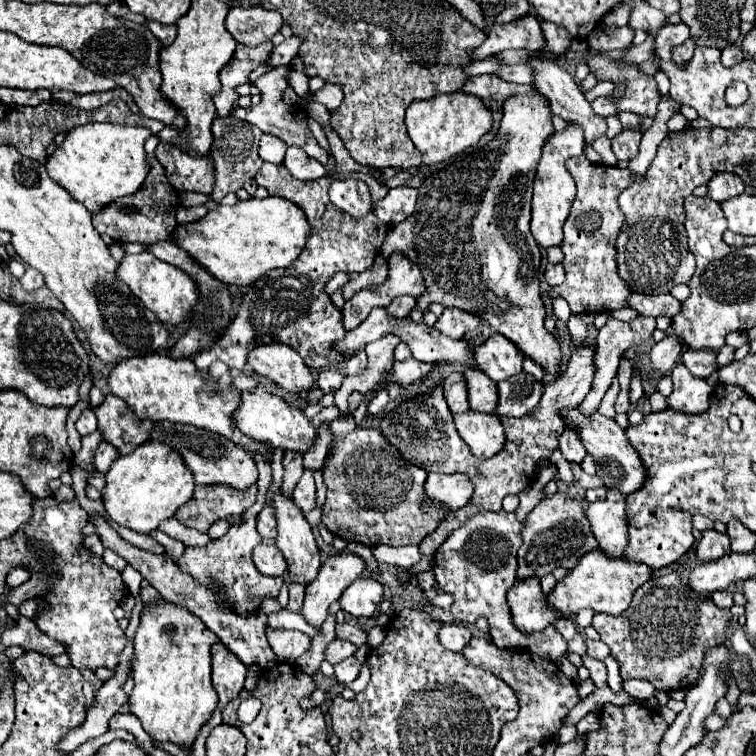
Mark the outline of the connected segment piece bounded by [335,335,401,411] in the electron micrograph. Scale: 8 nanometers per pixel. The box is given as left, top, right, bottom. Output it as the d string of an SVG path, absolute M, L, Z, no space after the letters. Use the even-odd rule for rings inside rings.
M385 335L383 339L377 339L365 345L365 351L369 357L365 371L361 371L359 375L347 375L343 381L343 387L335 393L335 405L341 411L345 411L347 407L345 405L347 391L369 391L391 372L394 351L400 342L396 335Z

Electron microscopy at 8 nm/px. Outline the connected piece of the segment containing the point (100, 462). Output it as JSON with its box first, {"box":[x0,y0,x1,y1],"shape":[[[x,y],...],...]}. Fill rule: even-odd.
{"box":[95,441,119,473],"shape":[[[101,441],[101,443],[99,443],[99,449],[97,449],[97,453],[95,453],[95,469],[101,471],[101,473],[105,473],[105,471],[109,469],[111,461],[117,459],[117,457],[119,457],[119,453],[115,451],[115,447],[111,447],[109,443]]]}

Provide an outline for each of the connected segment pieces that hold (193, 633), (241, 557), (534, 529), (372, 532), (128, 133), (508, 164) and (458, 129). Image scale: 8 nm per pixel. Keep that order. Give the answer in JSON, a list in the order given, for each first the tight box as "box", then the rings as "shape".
[{"box":[129,601,219,747],"shape":[[[159,601],[149,603],[143,607],[141,623],[135,637],[135,649],[133,649],[133,679],[135,689],[129,697],[131,713],[139,717],[143,729],[151,735],[155,741],[171,741],[183,747],[191,747],[199,729],[205,725],[205,721],[211,717],[213,709],[217,707],[217,695],[211,685],[211,647],[219,643],[219,637],[215,637],[205,623],[193,615],[187,607],[179,603]]]},{"box":[177,507,285,615],"shape":[[[249,507],[241,515],[241,521],[231,525],[225,537],[213,541],[207,547],[187,547],[185,555],[177,561],[183,571],[187,571],[189,575],[195,575],[195,579],[199,579],[205,587],[209,587],[209,579],[223,583],[225,593],[221,593],[219,597],[239,615],[249,615],[251,611],[259,609],[263,597],[277,597],[279,589],[285,583],[279,577],[265,577],[255,569],[251,559],[251,549],[257,539],[251,539],[251,531],[255,531],[255,527],[251,525],[251,507]]]},{"box":[517,489,599,579],"shape":[[[559,489],[557,493],[545,497],[529,515],[527,515],[527,525],[523,529],[523,545],[519,549],[519,569],[517,569],[517,579],[527,579],[527,577],[543,577],[549,575],[557,567],[571,569],[579,559],[597,549],[599,543],[595,541],[595,535],[591,531],[591,525],[585,517],[583,505],[575,501],[573,497],[567,495],[567,491]]]},{"box":[323,427,447,547],"shape":[[[357,427],[355,431],[347,433],[345,439],[331,439],[327,449],[327,459],[323,465],[323,479],[327,485],[327,499],[323,503],[323,523],[327,529],[341,539],[355,541],[367,547],[377,547],[373,543],[383,541],[385,545],[399,547],[399,545],[419,545],[429,533],[437,529],[437,525],[447,517],[447,511],[427,509],[425,501],[425,481],[427,471],[409,463],[397,447],[393,447],[379,429],[365,429]]]},{"box":[45,123,151,215],"shape":[[[87,123],[67,133],[65,141],[47,157],[45,169],[55,183],[63,183],[65,191],[87,207],[91,215],[107,207],[119,197],[133,195],[143,185],[149,165],[145,161],[143,143],[151,137],[145,127],[129,127],[117,123]]]},{"box":[381,89,561,375],"shape":[[[537,89],[527,95],[517,93],[505,99],[503,119],[495,139],[483,149],[459,155],[445,169],[427,177],[419,187],[415,213],[403,223],[391,227],[381,245],[381,253],[385,259],[389,259],[391,253],[403,251],[415,265],[419,265],[427,285],[417,307],[419,311],[425,311],[431,301],[439,301],[445,307],[451,305],[477,313],[497,333],[515,343],[523,357],[535,361],[547,375],[557,375],[561,369],[561,347],[555,337],[543,327],[545,305],[539,293],[541,251],[529,231],[535,169],[541,159],[545,141],[555,133],[551,117],[553,113],[549,99]]]},{"box":[405,91,491,165],"shape":[[[457,91],[453,95],[447,93],[411,103],[407,107],[405,125],[407,125],[407,135],[423,155],[423,163],[435,165],[475,145],[491,129],[491,111],[483,105],[481,99]]]}]

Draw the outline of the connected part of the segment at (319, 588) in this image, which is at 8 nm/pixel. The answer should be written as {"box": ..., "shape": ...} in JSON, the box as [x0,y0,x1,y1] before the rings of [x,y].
{"box":[301,553,365,627],"shape":[[[341,553],[329,557],[305,591],[305,601],[301,607],[305,621],[311,627],[321,627],[327,617],[329,605],[337,601],[357,577],[361,577],[363,569],[365,563],[357,555]]]}

